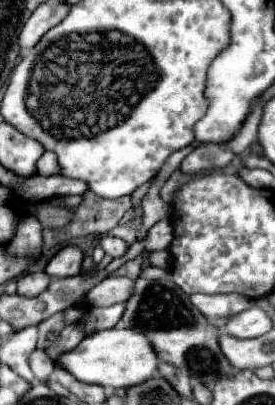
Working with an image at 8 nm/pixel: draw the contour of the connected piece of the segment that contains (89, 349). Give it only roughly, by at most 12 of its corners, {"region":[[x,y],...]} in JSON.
{"region":[[137,329],[85,337],[57,365],[83,383],[135,387],[159,357]]}

